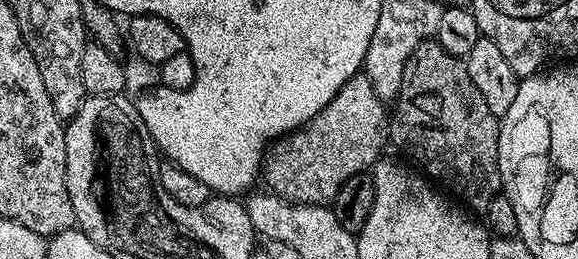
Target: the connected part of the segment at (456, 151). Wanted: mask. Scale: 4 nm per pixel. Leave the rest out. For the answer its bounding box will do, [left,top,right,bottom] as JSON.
[389,39,503,211]

